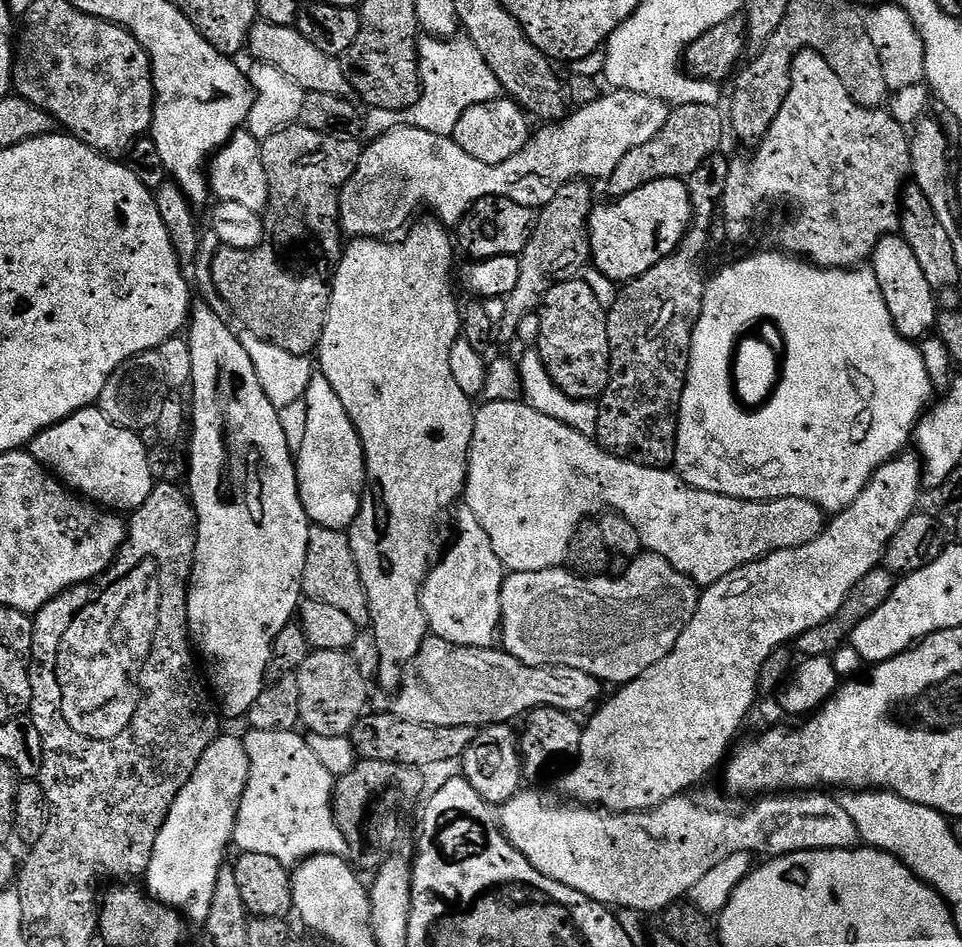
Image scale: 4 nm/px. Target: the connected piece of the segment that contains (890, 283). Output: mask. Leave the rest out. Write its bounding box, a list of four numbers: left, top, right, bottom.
[870,234,937,342]

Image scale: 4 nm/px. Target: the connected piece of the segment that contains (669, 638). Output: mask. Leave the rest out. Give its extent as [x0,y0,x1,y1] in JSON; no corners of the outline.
[499,554,701,686]

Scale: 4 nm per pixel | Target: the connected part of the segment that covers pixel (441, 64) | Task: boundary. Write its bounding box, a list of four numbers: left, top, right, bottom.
[362,36,503,139]

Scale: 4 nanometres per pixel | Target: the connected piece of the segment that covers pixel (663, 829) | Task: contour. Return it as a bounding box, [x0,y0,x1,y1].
[502,790,861,914]

